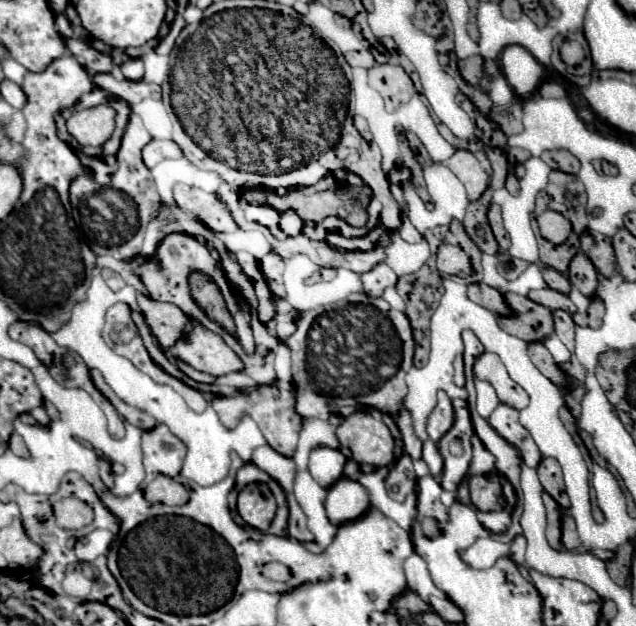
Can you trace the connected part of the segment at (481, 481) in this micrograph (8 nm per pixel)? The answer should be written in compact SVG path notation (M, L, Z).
M473 475L469 477L471 501L481 511L499 511L505 507L503 487L499 475Z

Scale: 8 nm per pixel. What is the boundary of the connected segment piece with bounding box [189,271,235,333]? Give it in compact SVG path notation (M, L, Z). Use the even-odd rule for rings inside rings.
M193 271L189 277L189 285L191 285L191 295L193 299L205 309L205 313L217 321L219 325L223 325L229 333L235 333L235 323L233 317L229 315L227 307L225 307L225 299L221 299L221 291L219 287L207 277L201 275L199 271Z

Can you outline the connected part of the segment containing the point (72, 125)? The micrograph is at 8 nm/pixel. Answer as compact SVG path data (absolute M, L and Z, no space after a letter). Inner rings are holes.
M109 103L81 109L67 119L67 131L81 143L101 147L113 133L115 109Z

